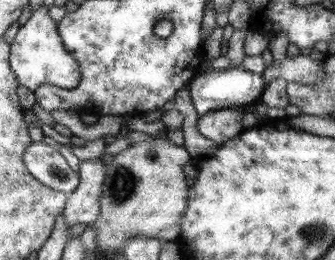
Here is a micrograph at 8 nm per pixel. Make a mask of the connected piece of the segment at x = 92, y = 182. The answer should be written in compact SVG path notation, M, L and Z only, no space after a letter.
M100 159L80 163L80 183L69 193L63 211L66 224L82 223L91 226L100 216L100 196L106 176L106 165Z

